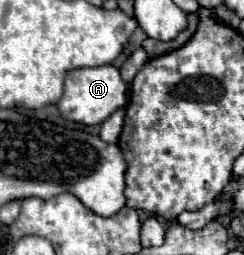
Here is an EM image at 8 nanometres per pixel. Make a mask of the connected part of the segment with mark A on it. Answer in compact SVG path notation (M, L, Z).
M107 64L107 66L97 66L97 68L77 68L65 76L65 90L63 90L61 100L57 102L57 110L69 122L95 126L95 124L105 122L117 108L125 106L127 102L125 92L127 92L127 84L123 82L115 66Z

